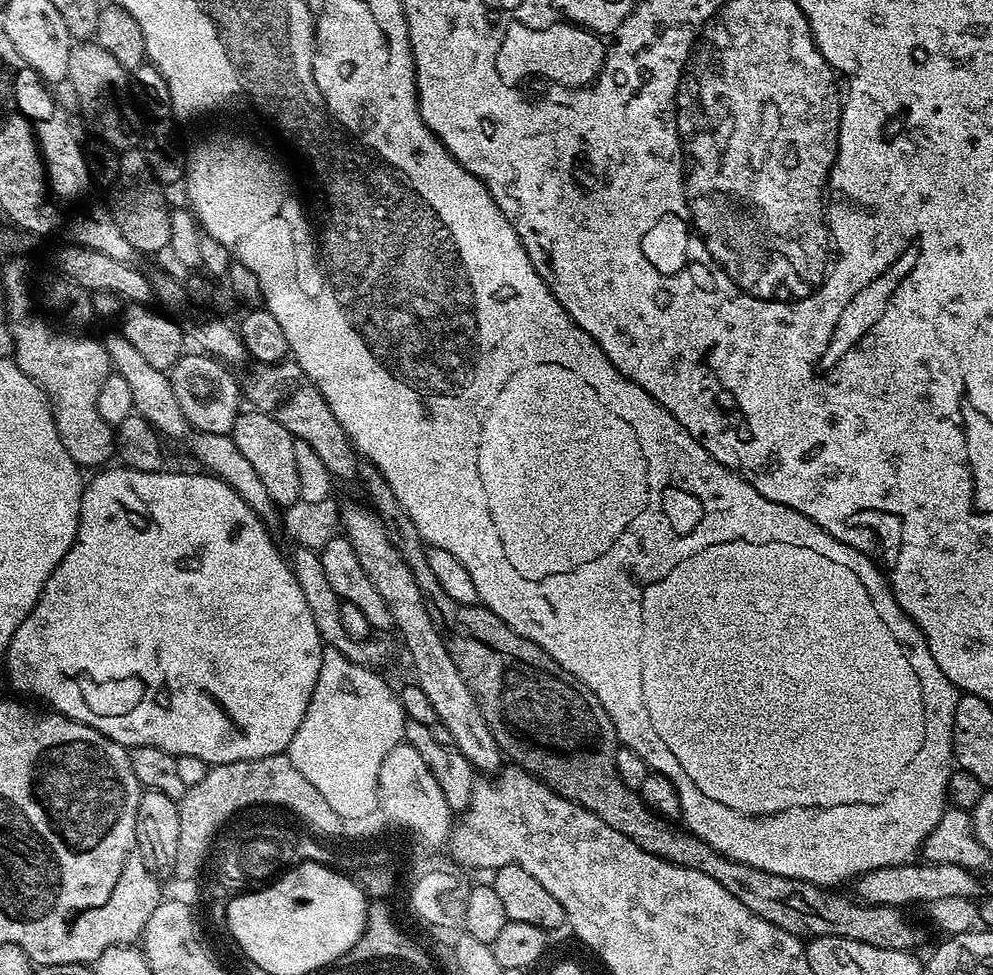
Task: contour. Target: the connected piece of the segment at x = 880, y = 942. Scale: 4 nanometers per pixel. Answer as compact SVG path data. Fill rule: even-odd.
M365 459L359 461L358 480L364 483L364 492L368 495L367 503L378 514L382 526L386 526L386 534L390 537L390 542L394 542L394 550L398 550L406 566L410 566L410 574L414 574L414 582L418 582L418 590L422 590L422 602L426 602L430 622L434 622L446 646L446 654L450 654L454 666L458 666L458 674L462 674L462 682L470 686L482 710L482 718L486 718L486 726L494 734L501 753L507 759L509 756L512 759L509 761L515 767L523 768L531 776L537 776L542 783L550 785L555 792L562 794L566 799L575 800L586 810L598 814L598 818L602 818L606 826L614 826L618 834L626 834L626 838L642 846L642 850L668 860L672 864L677 864L680 868L693 868L706 874L706 878L714 878L714 882L730 890L730 894L734 894L734 898L738 898L738 902L742 902L746 910L786 930L791 936L801 938L837 936L838 938L850 938L854 942L866 942L870 946L905 950L917 947L915 944L920 940L920 932L914 925L904 921L905 913L901 909L891 908L885 904L862 904L851 895L843 896L840 890L833 890L828 886L811 884L798 878L786 878L778 874L770 874L766 870L758 870L754 866L746 866L742 862L732 860L729 856L723 856L721 852L714 850L693 832L687 830L679 832L673 821L665 820L657 812L649 810L642 802L639 791L626 786L618 774L616 727L610 714L606 714L602 702L598 702L598 698L580 679L562 670L562 666L558 666L558 662L554 662L554 658L550 658L546 650L522 638L522 634L510 630L510 626L506 626L506 622L502 622L502 618L498 618L488 608L459 604L450 598L449 594L442 590L441 583L430 570L430 564L427 562L429 549L424 539L418 534L418 526L410 522L410 514L402 510L402 502L394 498L394 490L390 490L390 482L386 482L386 478L382 478L378 469Z

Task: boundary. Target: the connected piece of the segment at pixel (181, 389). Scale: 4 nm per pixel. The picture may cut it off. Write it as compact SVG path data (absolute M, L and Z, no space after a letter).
M203 354L188 355L181 355L179 362L170 370L174 398L178 398L178 406L182 408L182 414L186 414L193 428L206 434L227 436L242 411L241 385L240 388L236 385L235 378L228 373L231 371L221 361L213 360L211 356Z

